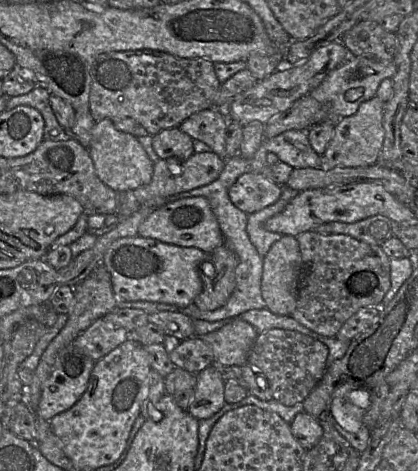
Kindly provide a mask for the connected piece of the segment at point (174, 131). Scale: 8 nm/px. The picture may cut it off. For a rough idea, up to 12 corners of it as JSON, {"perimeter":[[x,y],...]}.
{"perimeter":[[179,127],[154,135],[161,160],[185,161],[195,152],[193,139]]}

